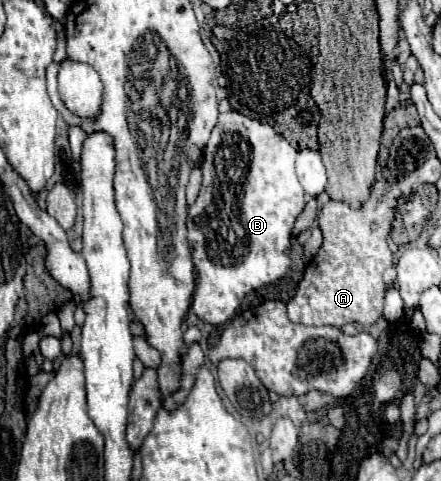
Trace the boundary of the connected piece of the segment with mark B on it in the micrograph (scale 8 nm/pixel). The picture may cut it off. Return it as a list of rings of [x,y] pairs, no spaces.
[[[237,111],[221,113],[209,143],[203,151],[203,185],[197,201],[189,207],[189,245],[197,269],[197,285],[191,311],[205,323],[227,323],[239,309],[243,297],[277,279],[289,269],[287,249],[291,245],[291,229],[297,215],[305,207],[305,191],[295,175],[297,149],[275,133],[267,123],[243,117]]]

